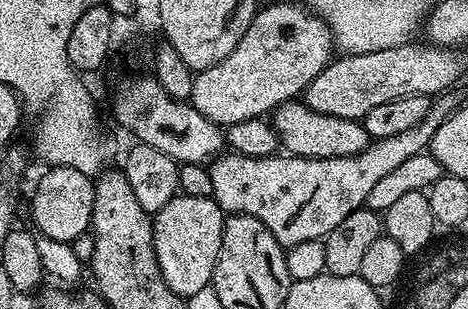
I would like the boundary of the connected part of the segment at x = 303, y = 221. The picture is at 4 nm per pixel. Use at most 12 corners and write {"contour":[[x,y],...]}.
{"contour":[[449,114],[353,157],[220,154],[224,212],[284,249],[323,239],[377,181],[430,148]]}

